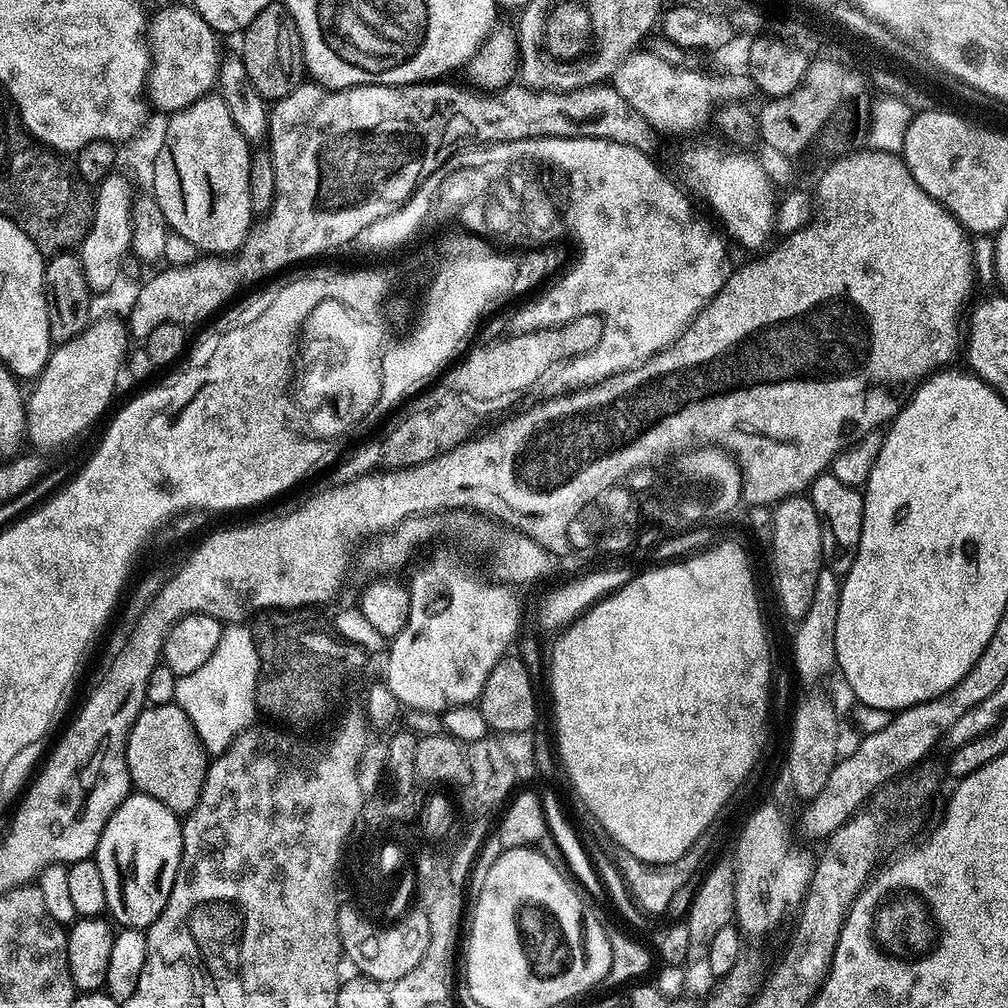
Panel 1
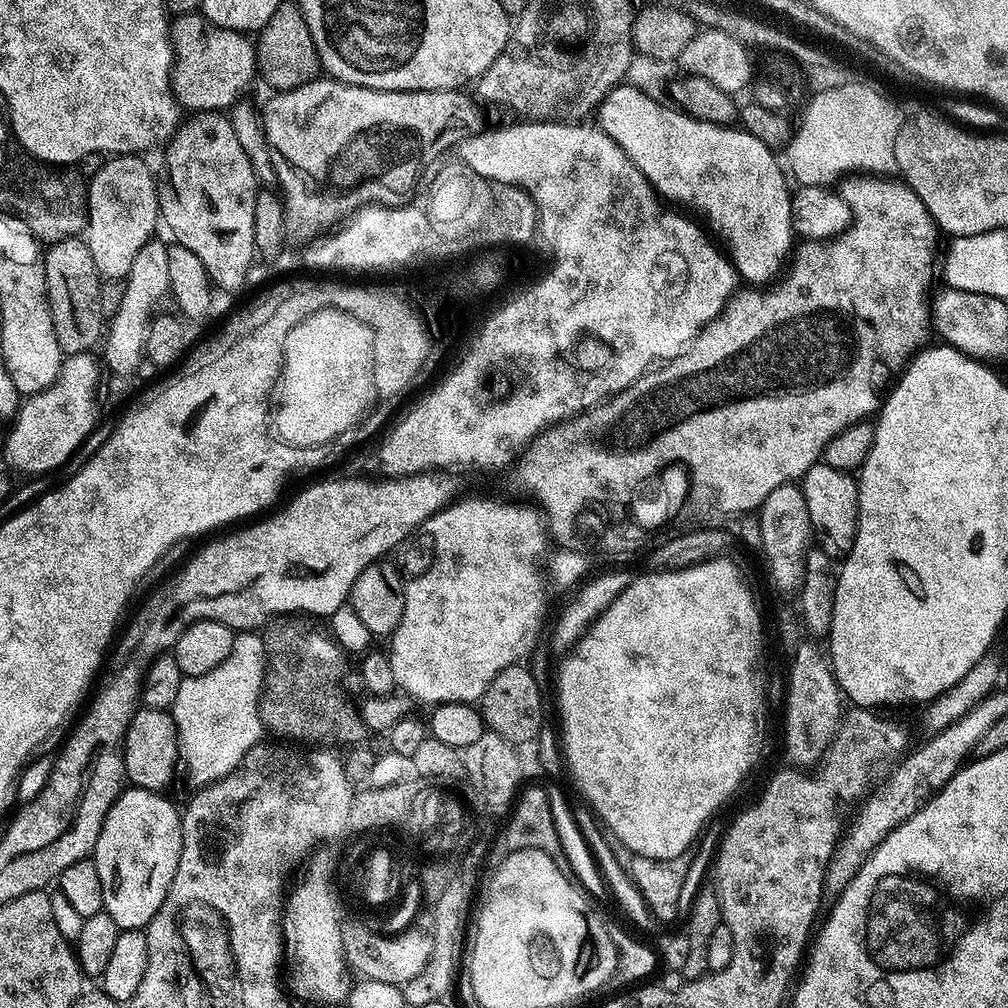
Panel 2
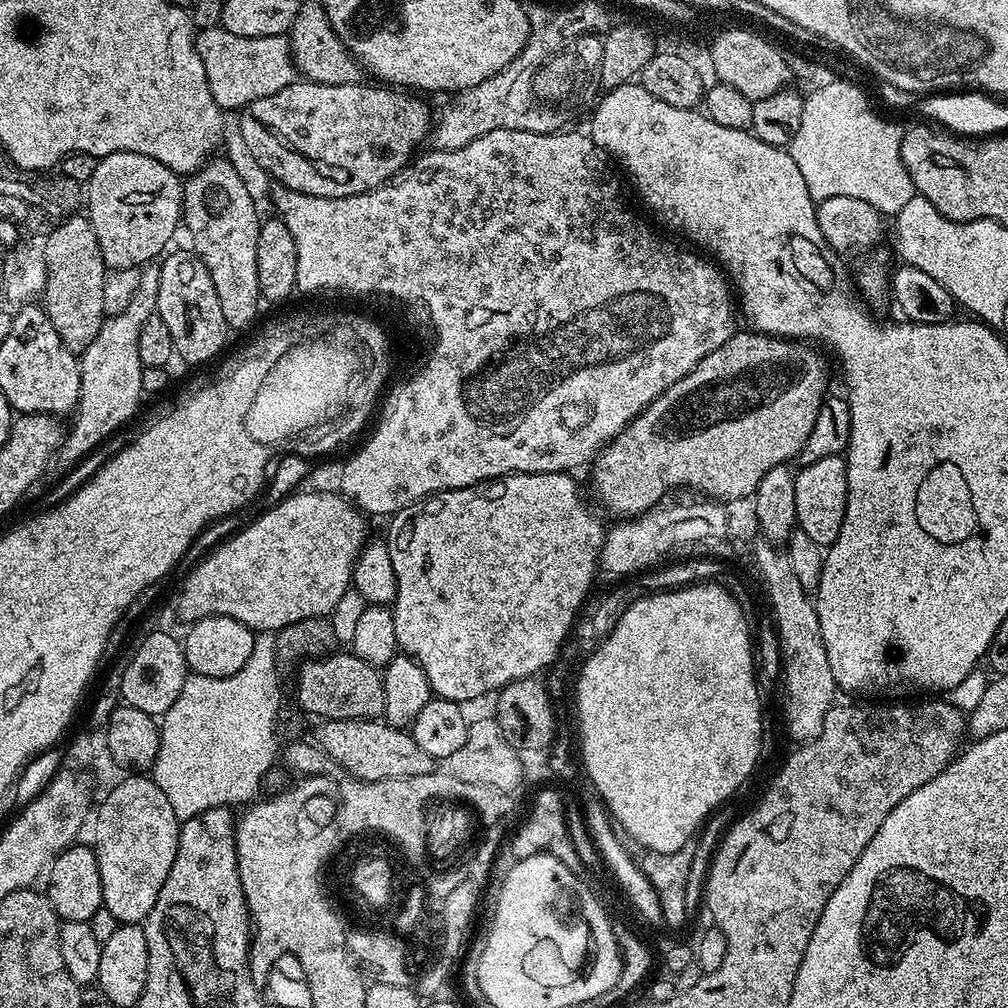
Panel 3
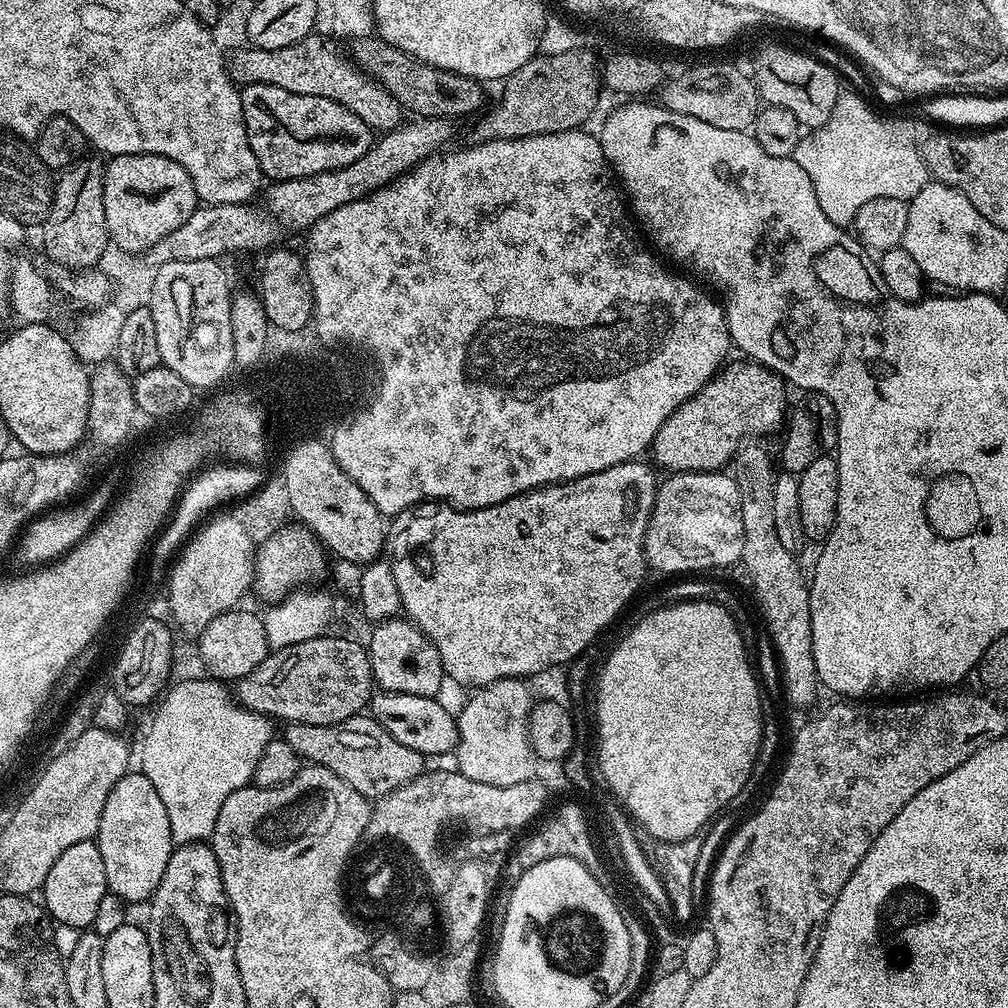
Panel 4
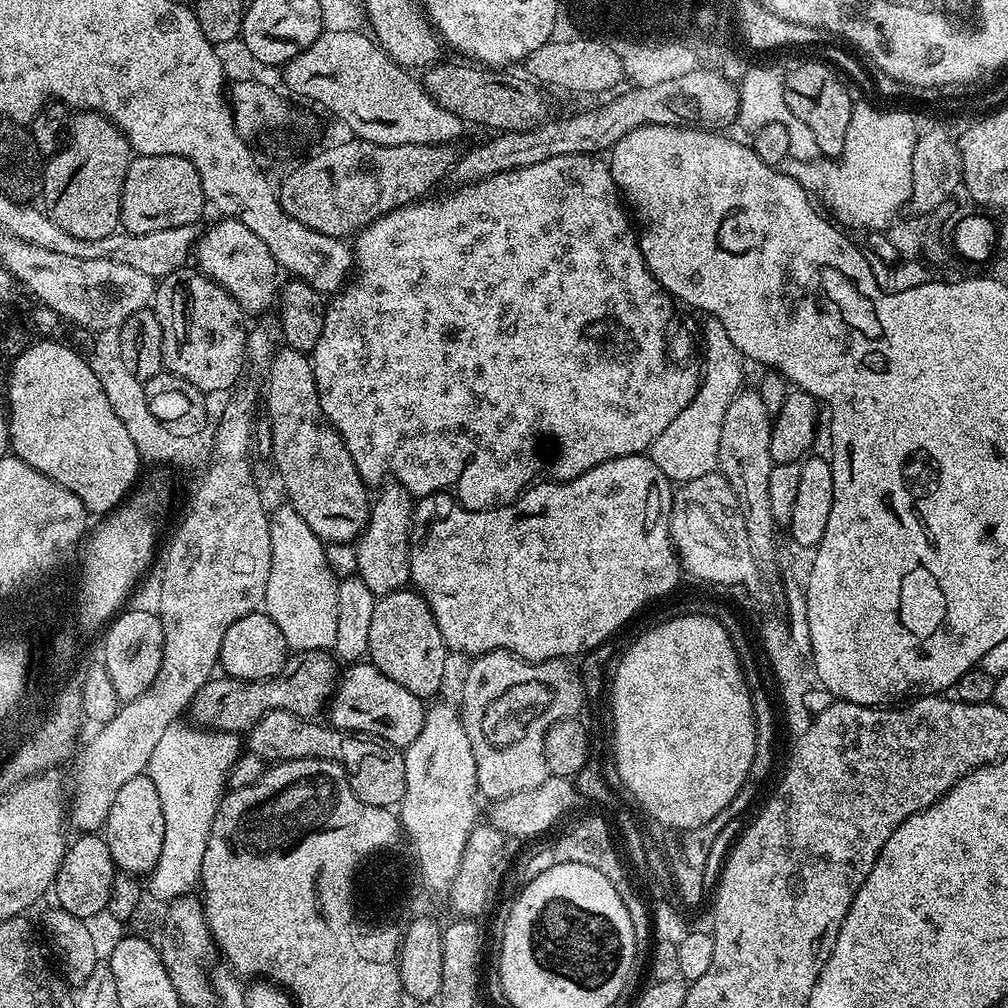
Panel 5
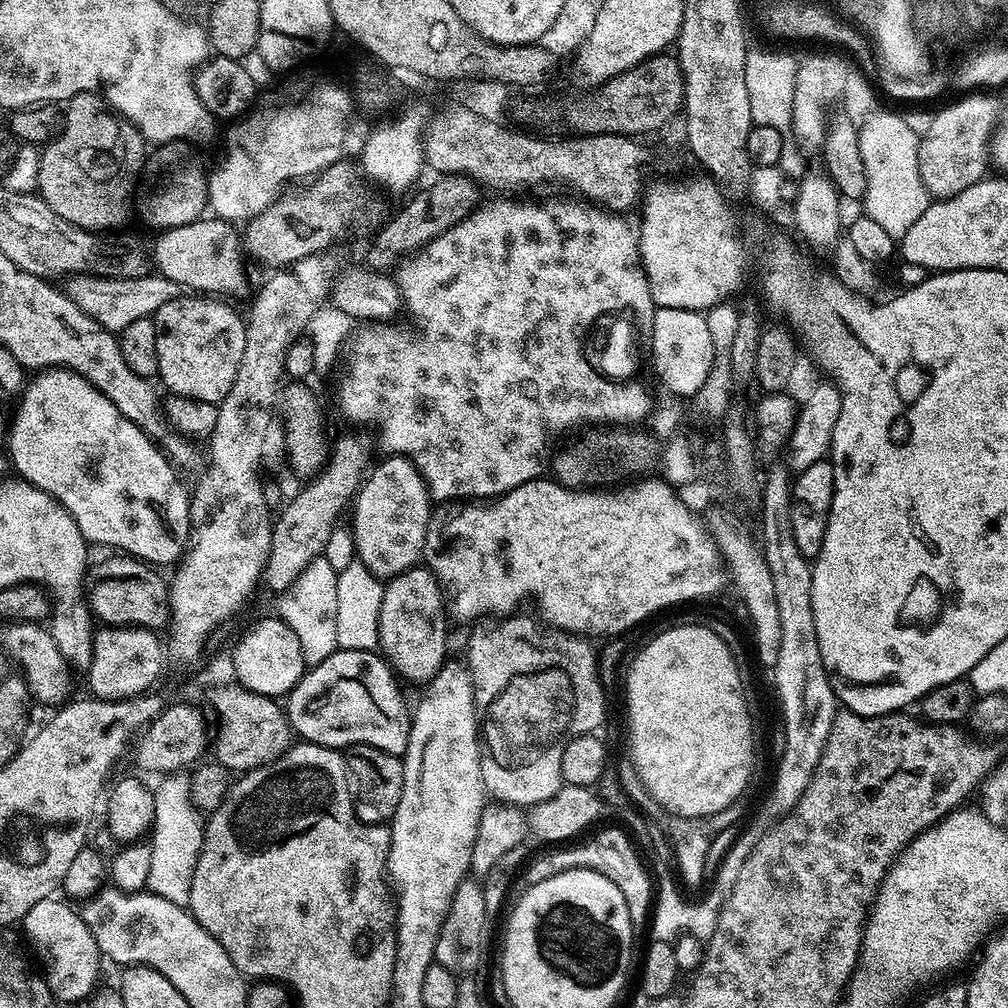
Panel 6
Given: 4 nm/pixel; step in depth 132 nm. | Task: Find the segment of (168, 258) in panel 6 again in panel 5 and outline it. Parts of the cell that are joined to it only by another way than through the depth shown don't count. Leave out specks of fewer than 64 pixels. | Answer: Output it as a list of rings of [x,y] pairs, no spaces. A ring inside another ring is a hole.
[[[220,218],[217,221],[194,245],[194,260],[200,263],[197,264],[199,271],[229,292],[241,313],[266,311],[278,296],[278,265],[274,254],[270,254],[270,246],[266,246],[266,242],[240,220]]]

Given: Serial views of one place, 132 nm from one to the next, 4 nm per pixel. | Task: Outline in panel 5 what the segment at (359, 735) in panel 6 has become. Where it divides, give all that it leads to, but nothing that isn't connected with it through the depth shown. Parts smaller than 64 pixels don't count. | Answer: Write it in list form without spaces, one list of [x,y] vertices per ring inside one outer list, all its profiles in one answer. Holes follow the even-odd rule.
[[[370,662],[349,664],[349,668],[344,668],[342,675],[337,679],[335,691],[327,705],[327,723],[349,734],[367,734],[394,748],[403,750],[410,747],[424,725],[425,701],[410,694],[406,686],[398,686],[394,678],[386,678],[386,674],[382,674]]]

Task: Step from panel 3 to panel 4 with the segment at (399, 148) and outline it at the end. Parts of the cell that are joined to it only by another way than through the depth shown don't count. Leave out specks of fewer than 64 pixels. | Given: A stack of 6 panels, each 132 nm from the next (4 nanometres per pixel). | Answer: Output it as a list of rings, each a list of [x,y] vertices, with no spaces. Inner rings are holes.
[[[246,84],[240,88],[240,97],[246,102],[262,102],[264,106],[268,106],[272,110],[272,120],[296,142],[300,144],[308,144],[308,142],[318,142],[318,140],[358,140],[358,144],[362,144],[362,130],[366,130],[366,146],[362,148],[371,148],[374,143],[374,133],[371,128],[366,126],[366,122],[362,122],[362,118],[358,118],[358,114],[354,114],[350,110],[346,110],[346,106],[342,106],[338,102],[334,102],[330,98],[318,98],[310,94],[290,94],[290,90],[282,90],[278,86],[270,86],[269,84]]]

